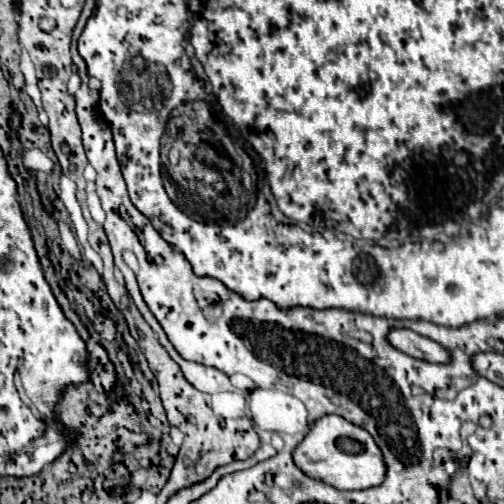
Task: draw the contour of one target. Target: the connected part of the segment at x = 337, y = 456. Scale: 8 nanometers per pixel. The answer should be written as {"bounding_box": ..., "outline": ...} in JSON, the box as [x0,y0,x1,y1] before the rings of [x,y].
{"bounding_box":[294,414,386,490],"outline":[[[334,414],[312,424],[304,442],[294,450],[294,462],[310,478],[318,478],[338,490],[366,490],[380,486],[386,478],[384,456],[374,438],[364,428]]]}

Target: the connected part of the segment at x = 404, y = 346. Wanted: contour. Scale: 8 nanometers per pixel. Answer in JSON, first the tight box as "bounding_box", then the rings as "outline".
{"bounding_box":[388,328,448,362],"outline":[[[404,328],[392,330],[388,334],[388,340],[394,348],[406,352],[412,358],[420,358],[426,362],[448,362],[448,350],[444,350],[444,346],[412,330],[404,330]]]}

